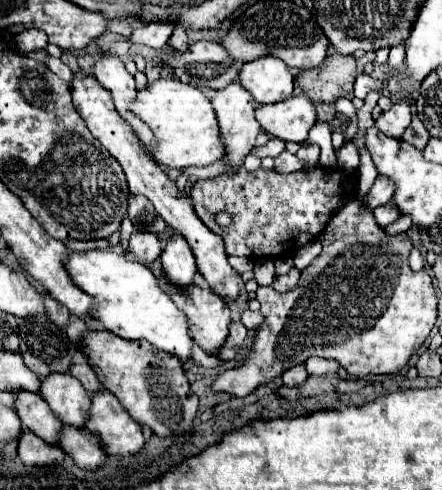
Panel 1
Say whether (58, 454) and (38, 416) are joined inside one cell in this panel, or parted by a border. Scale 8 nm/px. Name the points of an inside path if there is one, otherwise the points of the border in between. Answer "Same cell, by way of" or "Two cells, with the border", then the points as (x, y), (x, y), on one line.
Two cells, with the border (24, 429), (32, 431), (32, 433), (35, 433), (38, 437), (41, 437), (41, 440), (47, 441), (48, 443), (58, 444)

